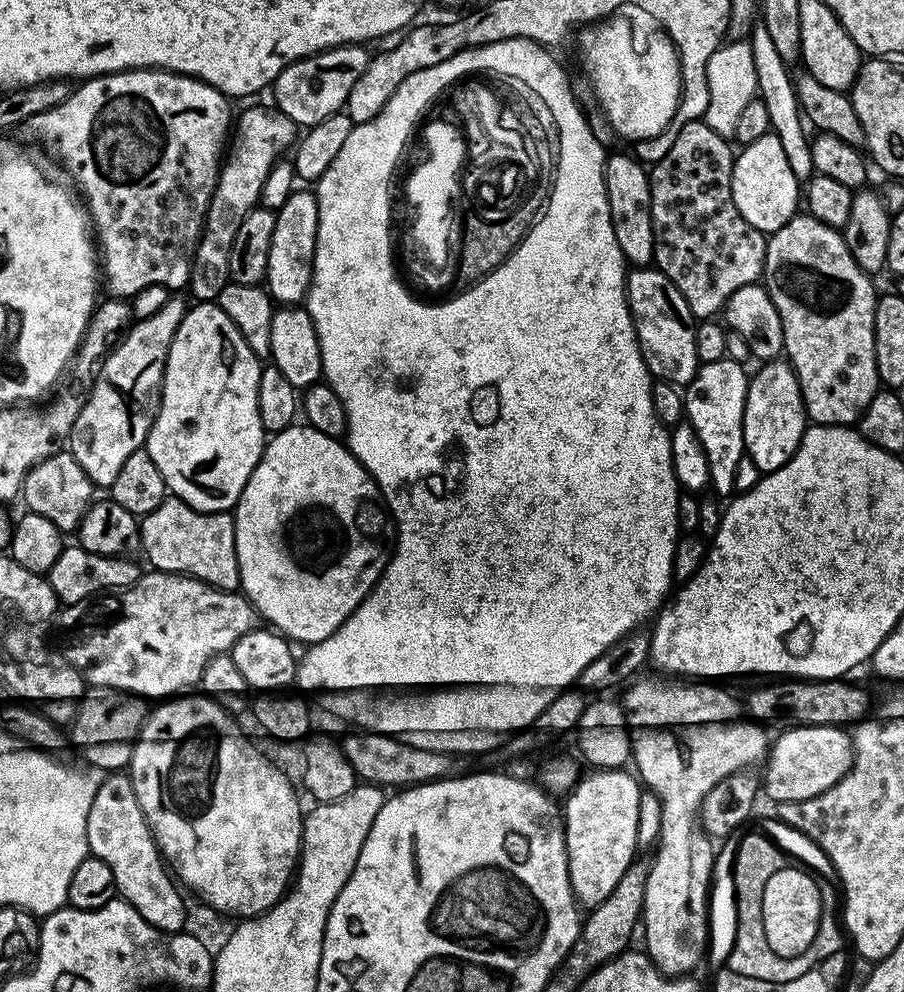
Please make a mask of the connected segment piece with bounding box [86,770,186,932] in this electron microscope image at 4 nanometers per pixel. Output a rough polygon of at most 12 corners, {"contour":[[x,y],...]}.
{"contour":[[127,771],[86,814],[89,853],[119,899],[185,931],[185,893],[160,855]]}

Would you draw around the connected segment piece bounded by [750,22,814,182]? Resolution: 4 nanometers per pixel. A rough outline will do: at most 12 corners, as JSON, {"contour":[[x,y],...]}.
{"contour":[[764,24],[752,29],[758,98],[801,182],[812,146],[793,73]]}

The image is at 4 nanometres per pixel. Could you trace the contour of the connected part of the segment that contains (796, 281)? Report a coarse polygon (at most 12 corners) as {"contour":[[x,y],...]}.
{"contour":[[807,214],[762,285],[812,424],[855,425],[881,387],[878,291]]}

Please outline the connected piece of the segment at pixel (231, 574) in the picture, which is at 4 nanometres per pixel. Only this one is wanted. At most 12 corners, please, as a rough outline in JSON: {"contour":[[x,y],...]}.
{"contour":[[166,498],[140,520],[153,569],[240,588],[236,522]]}

